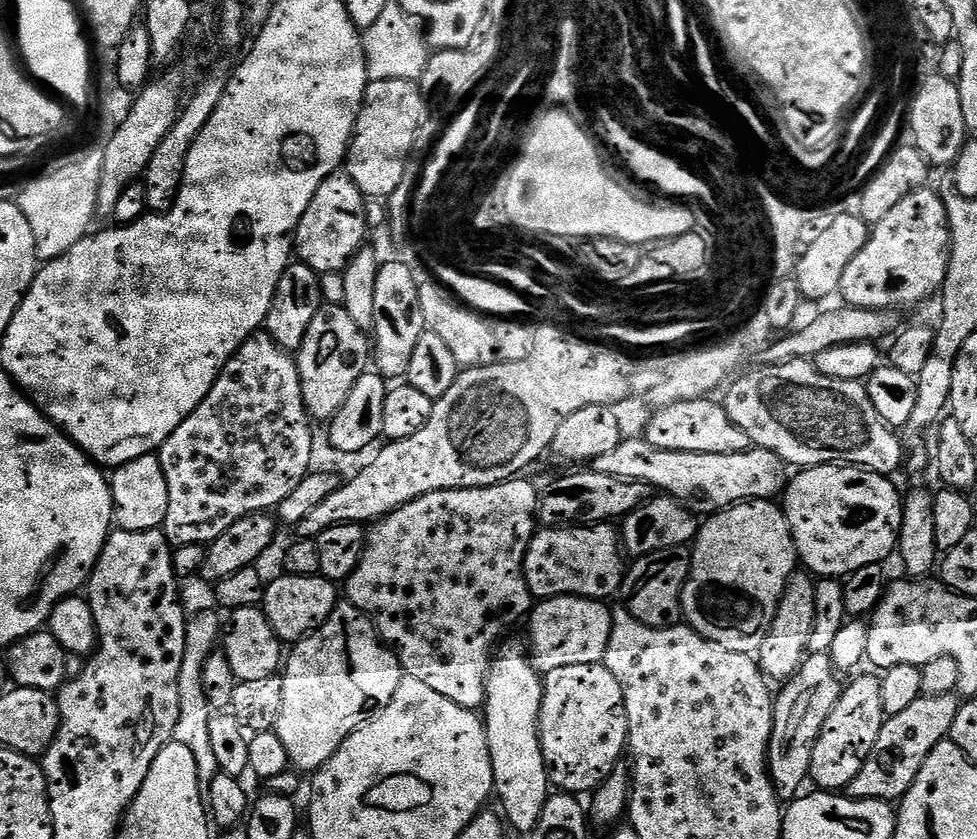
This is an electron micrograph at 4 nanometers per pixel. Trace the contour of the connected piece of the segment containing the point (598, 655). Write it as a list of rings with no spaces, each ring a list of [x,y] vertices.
[[[556,596],[552,600],[539,601],[526,620],[528,636],[532,639],[530,656],[536,671],[547,674],[562,670],[562,666],[601,663],[608,649],[612,629],[613,609],[608,606],[587,596]]]

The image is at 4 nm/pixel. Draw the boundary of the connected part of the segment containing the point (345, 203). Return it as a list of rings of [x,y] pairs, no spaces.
[[[337,174],[327,176],[318,186],[314,198],[310,198],[310,206],[306,206],[306,214],[298,222],[294,233],[294,252],[299,263],[310,266],[318,273],[343,273],[349,262],[353,260],[360,249],[365,247],[368,236],[368,208],[364,193],[358,190],[358,186],[347,176],[347,174]]]

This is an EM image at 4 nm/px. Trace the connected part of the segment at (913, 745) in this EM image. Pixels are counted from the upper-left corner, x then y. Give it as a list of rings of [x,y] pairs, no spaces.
[[[921,694],[902,714],[887,717],[858,778],[848,784],[847,795],[854,800],[899,801],[910,790],[914,778],[918,778],[918,770],[922,770],[922,762],[926,762],[930,750],[951,737],[961,703],[961,697],[956,694]]]

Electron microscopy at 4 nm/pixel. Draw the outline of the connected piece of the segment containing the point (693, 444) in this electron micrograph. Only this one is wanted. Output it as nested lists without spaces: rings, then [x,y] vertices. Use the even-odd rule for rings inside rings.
[[[712,398],[692,401],[680,401],[665,408],[656,408],[648,420],[648,429],[642,432],[643,439],[650,442],[658,450],[674,450],[675,452],[701,452],[702,454],[738,454],[747,452],[753,442],[746,434],[730,422],[730,414],[726,414],[723,403],[716,404]]]

